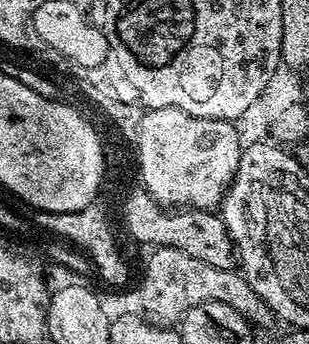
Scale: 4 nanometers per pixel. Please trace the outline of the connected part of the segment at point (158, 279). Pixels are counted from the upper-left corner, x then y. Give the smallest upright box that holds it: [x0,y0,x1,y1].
[143,247,273,327]

